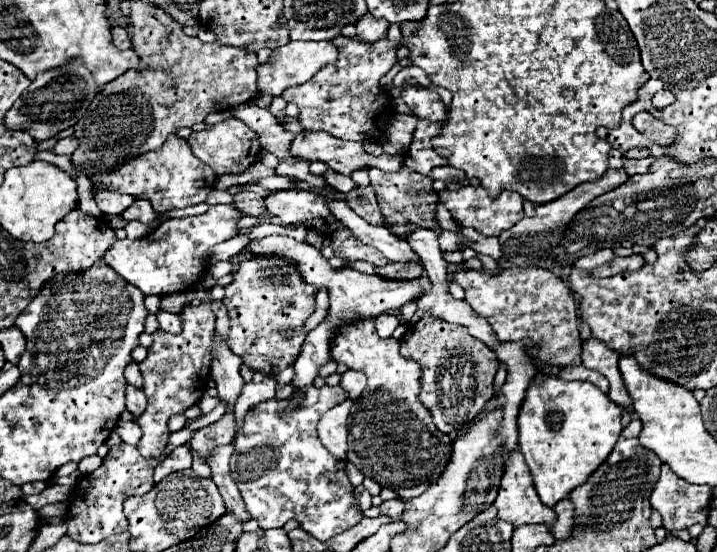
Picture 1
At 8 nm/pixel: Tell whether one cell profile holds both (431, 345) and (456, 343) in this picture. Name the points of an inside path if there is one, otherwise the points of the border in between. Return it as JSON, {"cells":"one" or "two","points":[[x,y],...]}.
{"cells":"one","points":[[442,338]]}

